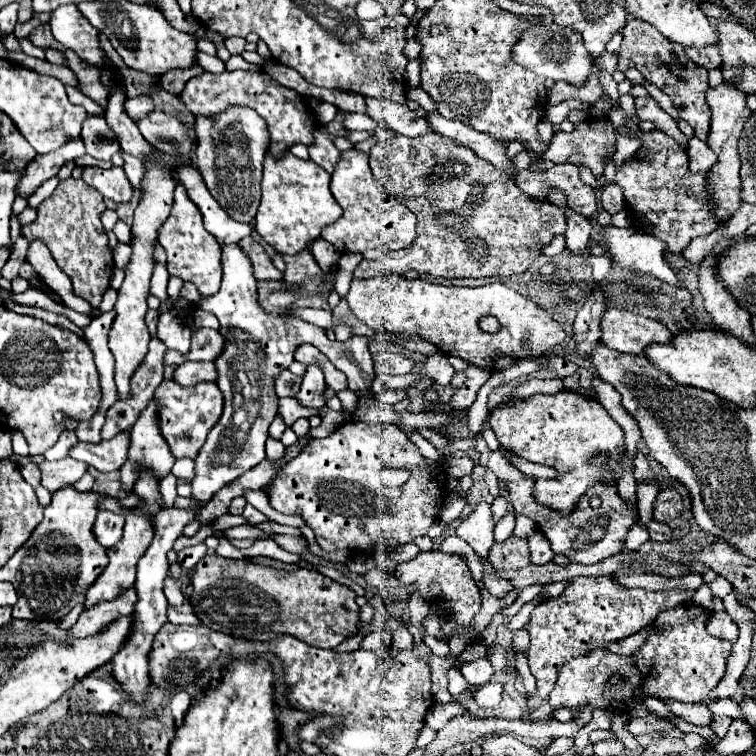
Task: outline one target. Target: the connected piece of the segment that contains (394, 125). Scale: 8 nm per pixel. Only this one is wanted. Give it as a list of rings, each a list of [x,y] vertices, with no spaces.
[[[364,96],[364,102],[368,106],[370,116],[376,122],[386,124],[396,134],[414,138],[430,132],[430,128],[426,128],[426,120],[420,118],[416,112],[412,112],[406,104],[398,104],[386,98],[370,98],[370,96]]]

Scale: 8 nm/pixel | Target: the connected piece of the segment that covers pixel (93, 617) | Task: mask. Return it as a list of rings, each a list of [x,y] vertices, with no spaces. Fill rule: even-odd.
[[[130,588],[122,596],[118,596],[118,600],[102,602],[90,610],[84,610],[80,614],[78,622],[70,628],[70,634],[74,638],[86,638],[86,636],[94,636],[94,634],[102,632],[110,622],[114,622],[126,614],[132,614],[136,600],[138,600],[138,596],[136,596],[134,588]]]

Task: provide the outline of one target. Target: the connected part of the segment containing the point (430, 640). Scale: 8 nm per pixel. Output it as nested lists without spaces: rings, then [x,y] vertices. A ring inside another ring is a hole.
[[[422,624],[422,640],[424,640],[424,643],[431,649],[434,655],[440,657],[448,656],[448,644],[442,641],[437,641],[435,637],[428,634],[426,628],[424,628],[424,624]]]

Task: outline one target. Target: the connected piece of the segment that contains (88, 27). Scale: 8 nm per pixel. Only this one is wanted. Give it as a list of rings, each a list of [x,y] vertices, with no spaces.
[[[76,4],[58,6],[50,14],[50,28],[60,44],[74,50],[88,64],[98,64],[102,68],[106,56],[98,44],[98,30],[80,14]]]

